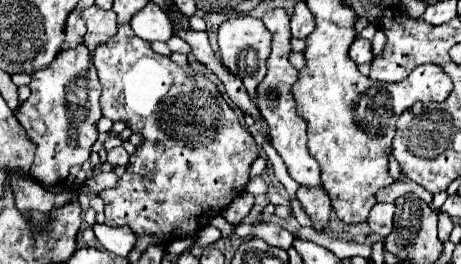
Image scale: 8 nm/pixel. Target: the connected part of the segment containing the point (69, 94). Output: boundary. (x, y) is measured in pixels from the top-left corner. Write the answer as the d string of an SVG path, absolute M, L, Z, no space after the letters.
M80 42L76 48L62 50L50 68L34 72L30 90L30 98L16 110L18 122L24 126L28 137L38 144L30 173L36 180L56 186L68 178L72 166L82 166L90 158L90 148L98 138L96 124L102 116L102 84L86 44Z

